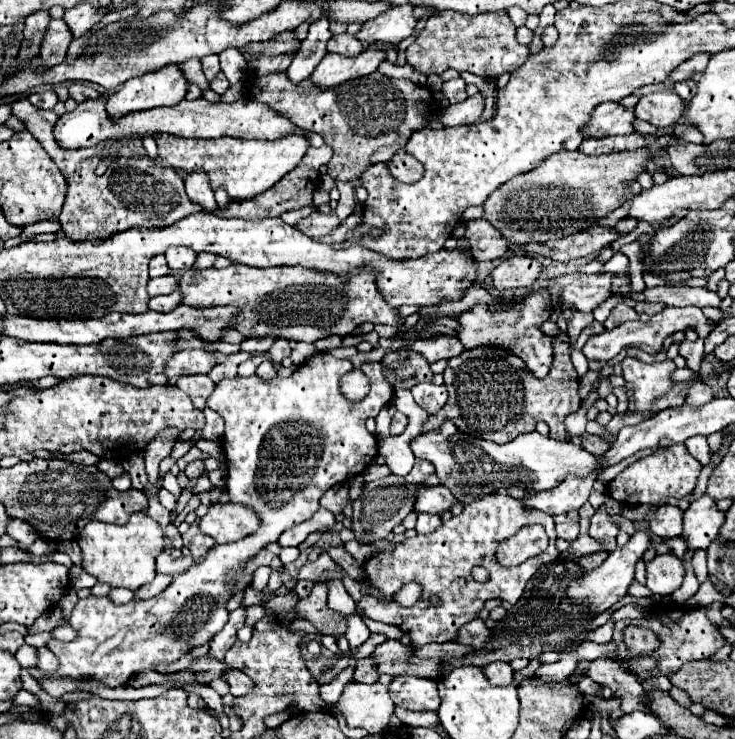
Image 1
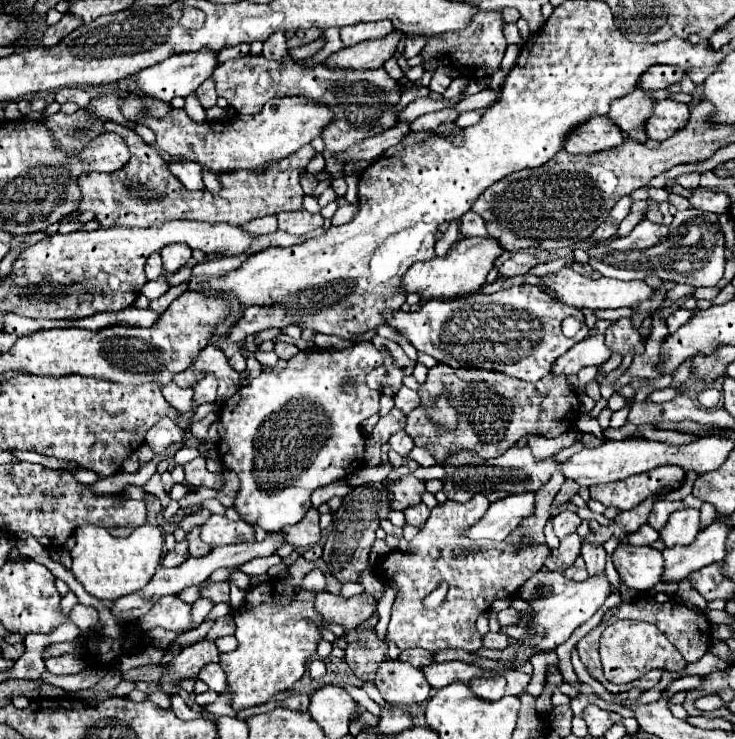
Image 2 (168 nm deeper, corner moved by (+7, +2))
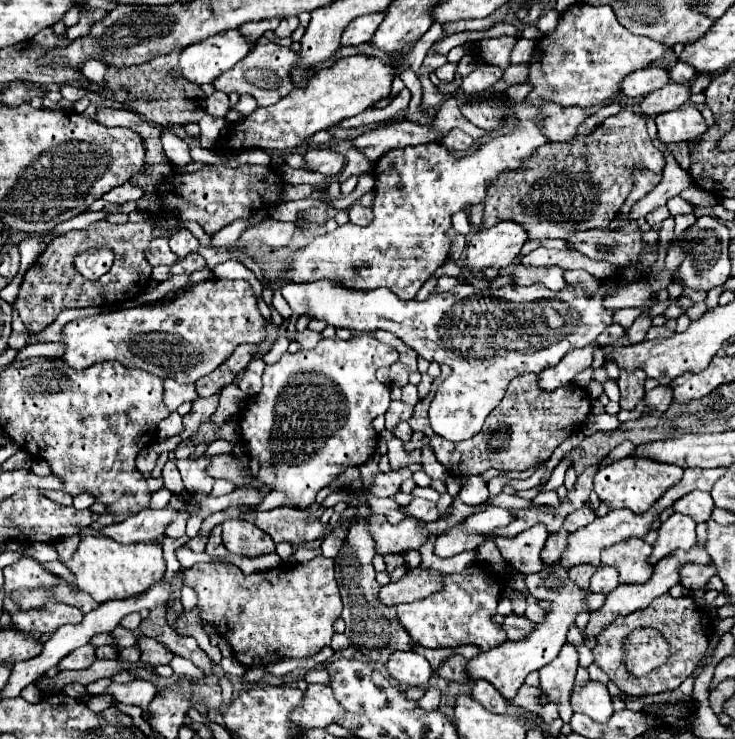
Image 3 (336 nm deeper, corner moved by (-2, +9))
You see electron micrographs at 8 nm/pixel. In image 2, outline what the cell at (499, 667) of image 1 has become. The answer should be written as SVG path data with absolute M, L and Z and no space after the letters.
M496 676L496 678L474 678L470 682L470 690L474 692L474 696L482 698L482 700L500 700L504 696L504 686L506 686L506 680L502 676Z

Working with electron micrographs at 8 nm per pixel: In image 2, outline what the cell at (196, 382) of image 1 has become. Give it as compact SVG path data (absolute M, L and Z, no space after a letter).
M174 382L162 386L162 396L178 412L192 412L192 388L178 388Z

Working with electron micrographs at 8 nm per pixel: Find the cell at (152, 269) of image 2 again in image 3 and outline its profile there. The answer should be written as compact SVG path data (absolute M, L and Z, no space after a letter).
M155 239L149 243L147 247L147 261L155 267L155 265L173 265L177 261L175 253L171 253L167 239Z

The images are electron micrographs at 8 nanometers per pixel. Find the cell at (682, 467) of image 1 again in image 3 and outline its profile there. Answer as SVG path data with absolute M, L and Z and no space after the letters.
M625 457L611 465L603 465L593 479L593 489L609 509L631 509L633 513L643 513L649 509L671 485L675 485L683 477L683 469L677 465L665 465L647 459L633 459Z

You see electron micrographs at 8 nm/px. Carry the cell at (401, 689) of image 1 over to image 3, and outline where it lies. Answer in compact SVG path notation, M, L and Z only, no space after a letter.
M397 651L387 661L387 673L401 687L425 687L433 675L429 661L415 651Z

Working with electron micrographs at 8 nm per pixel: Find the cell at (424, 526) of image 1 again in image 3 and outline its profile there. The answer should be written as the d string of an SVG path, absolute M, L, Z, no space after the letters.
M413 499L407 507L407 513L415 519L421 519L421 521L437 521L439 519L437 505L427 499Z

